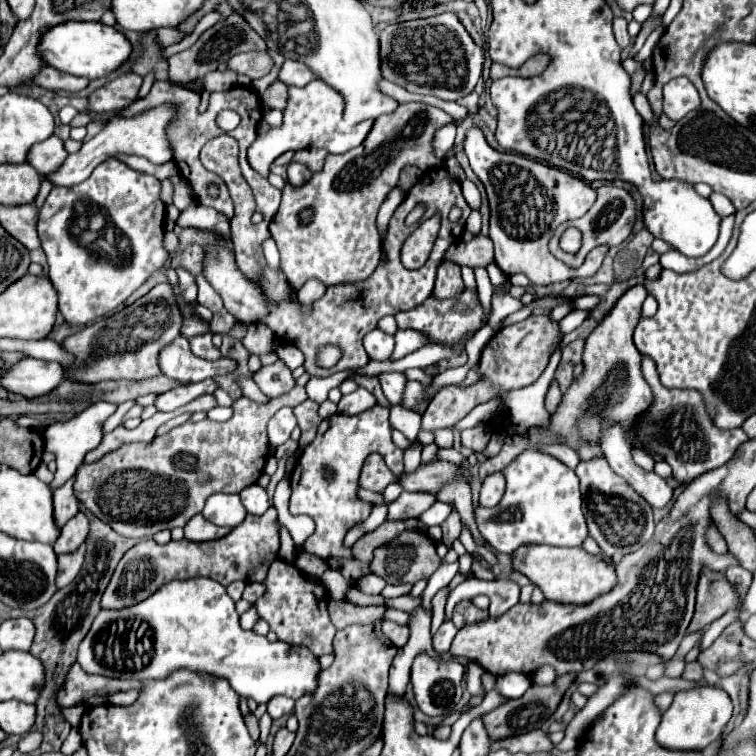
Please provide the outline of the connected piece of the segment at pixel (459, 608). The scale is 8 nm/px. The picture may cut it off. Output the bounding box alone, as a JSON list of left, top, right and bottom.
[453,600,487,630]

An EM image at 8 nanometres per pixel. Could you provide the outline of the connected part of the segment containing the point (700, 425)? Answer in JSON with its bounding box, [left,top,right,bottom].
[633,354,749,482]

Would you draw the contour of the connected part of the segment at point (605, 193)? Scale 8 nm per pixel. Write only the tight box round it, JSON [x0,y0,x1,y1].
[549,186,635,268]

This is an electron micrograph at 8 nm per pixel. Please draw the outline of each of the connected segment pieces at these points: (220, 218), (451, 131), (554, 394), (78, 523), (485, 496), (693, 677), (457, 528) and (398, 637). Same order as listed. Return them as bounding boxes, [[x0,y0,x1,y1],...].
[[177,202,231,240],[435,124,455,160],[545,379,562,412],[55,512,89,554],[479,472,505,506],[683,660,705,682],[441,510,461,550],[381,620,409,648]]

